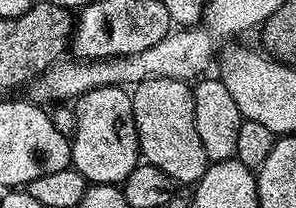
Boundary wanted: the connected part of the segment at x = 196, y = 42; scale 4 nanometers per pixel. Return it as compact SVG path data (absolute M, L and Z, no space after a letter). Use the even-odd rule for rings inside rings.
M199 24L194 28L179 28L165 35L153 48L145 48L145 52L125 56L124 58L104 58L102 60L68 60L60 61L42 75L43 90L55 100L74 100L93 88L102 86L130 87L151 77L173 77L179 81L198 79L208 73L207 65L212 65L216 55L214 29L206 30L205 25Z

